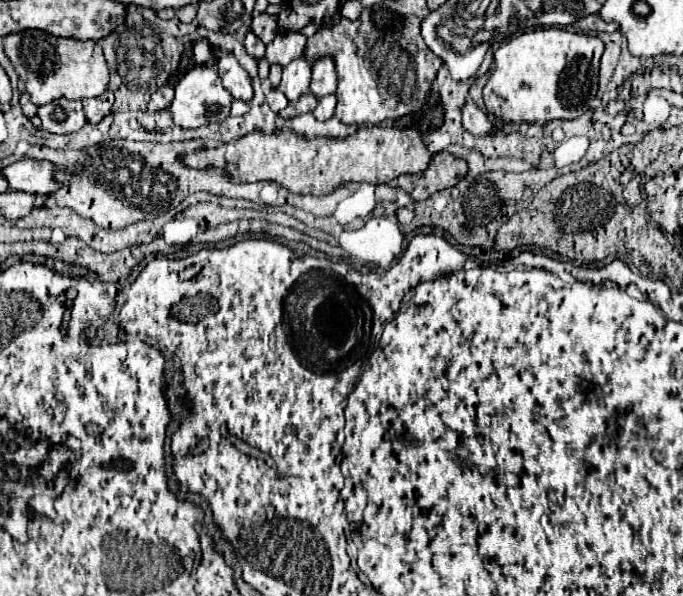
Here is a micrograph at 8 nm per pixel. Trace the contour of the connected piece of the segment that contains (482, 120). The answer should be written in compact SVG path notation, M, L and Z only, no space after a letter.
M473 101L463 107L463 127L473 135L491 135L495 129L493 121Z

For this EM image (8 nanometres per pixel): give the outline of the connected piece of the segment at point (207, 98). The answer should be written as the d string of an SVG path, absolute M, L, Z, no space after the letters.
M197 65L191 71L187 71L187 75L177 83L175 87L175 99L171 103L171 113L173 113L173 121L181 127L201 127L207 123L223 123L229 117L231 105L233 105L233 97L231 93L227 93L227 89L221 85L219 73L215 65Z

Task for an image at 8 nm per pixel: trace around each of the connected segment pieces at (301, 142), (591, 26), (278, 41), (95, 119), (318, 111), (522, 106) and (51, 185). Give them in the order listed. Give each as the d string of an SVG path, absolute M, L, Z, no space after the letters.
M281 127L275 133L263 133L263 131L253 131L225 147L215 147L215 149L201 149L195 153L189 153L183 157L183 163L189 167L223 167L225 159L225 169L235 177L235 181L261 181L261 179L271 179L281 183L283 187L291 189L293 193L329 193L337 185L347 183L347 181L361 181L361 183L371 183L371 185L381 185L389 183L395 177L403 173L421 173L429 167L433 153L425 145L425 135L419 129L397 129L397 127L359 127L353 135L347 135L343 139L335 137L305 137L299 133L289 131L287 127Z
M589 15L589 17L583 17L581 21L577 21L577 27L583 31L583 33L601 33L601 31L619 31L619 25L615 21L607 23L603 21L599 15Z
M279 31L277 37L273 39L273 43L267 45L265 59L269 63L287 65L293 59L305 57L305 47L307 47L307 37L303 33L299 33L299 31L295 31L295 33Z
M105 91L103 95L99 97L91 97L91 99L83 99L83 109L85 109L85 115L87 115L87 121L91 125L97 125L103 117L107 117L111 113L111 107L113 107L113 93L111 91Z
M327 95L327 97L323 97L323 99L319 101L319 105L315 107L313 115L315 115L319 121L325 121L327 117L333 115L335 105L337 105L337 97L335 97L335 95Z
M543 27L503 43L495 53L495 69L483 87L487 111L501 121L547 123L551 119L577 119L597 95L599 59L603 41L595 35L569 33L557 27Z
M21 159L13 165L3 169L13 191L27 191L35 195L49 195L61 189L63 183L55 179L55 171L59 167L51 161L37 161L37 159Z

